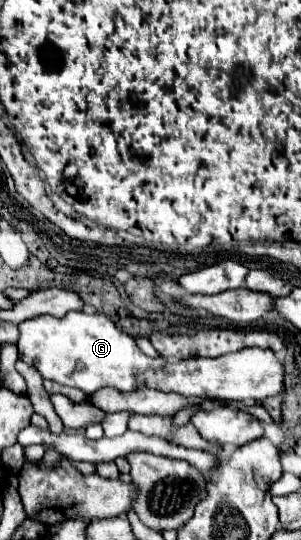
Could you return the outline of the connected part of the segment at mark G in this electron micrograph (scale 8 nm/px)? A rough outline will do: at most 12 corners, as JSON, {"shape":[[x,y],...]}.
{"shape":[[104,314],[18,324],[20,360],[86,394],[284,394],[270,348],[148,358]]}

